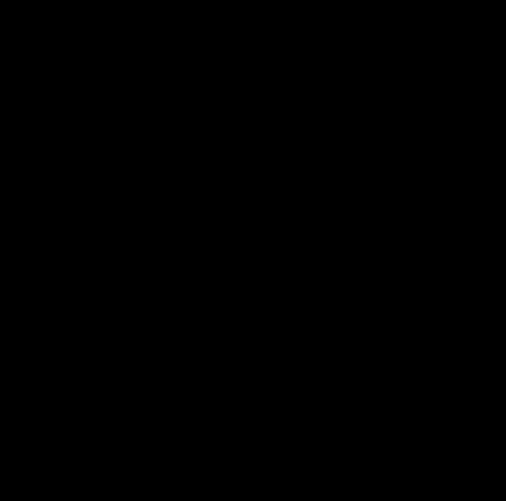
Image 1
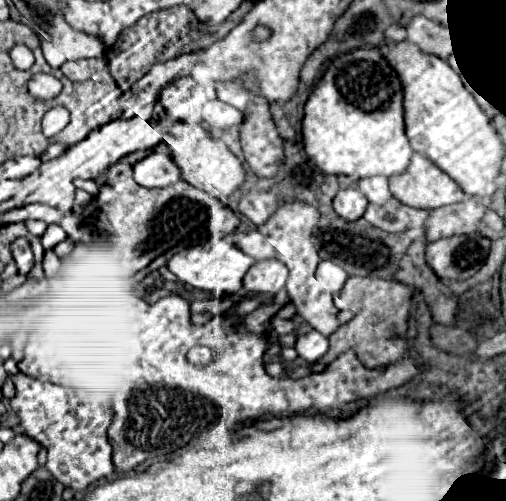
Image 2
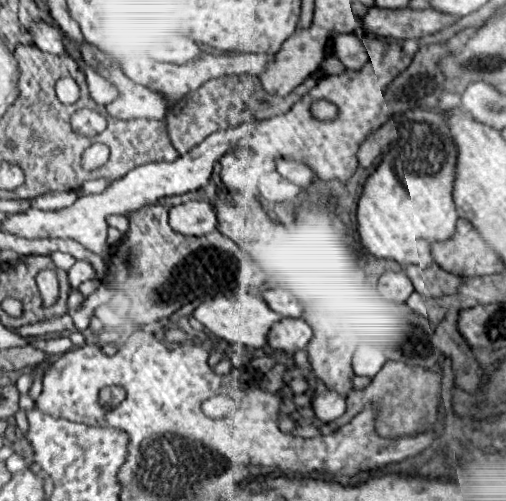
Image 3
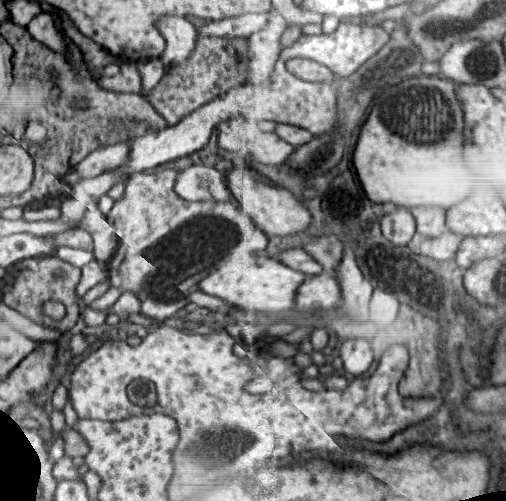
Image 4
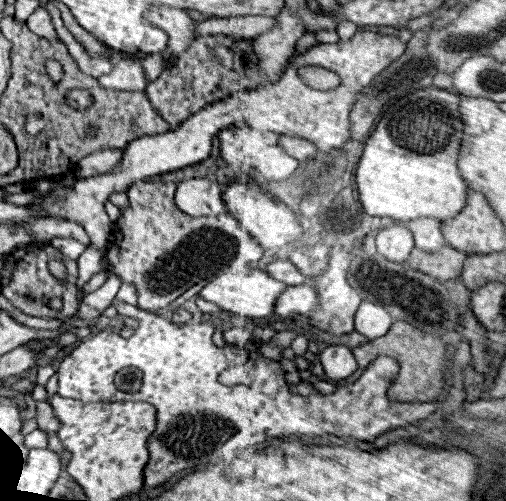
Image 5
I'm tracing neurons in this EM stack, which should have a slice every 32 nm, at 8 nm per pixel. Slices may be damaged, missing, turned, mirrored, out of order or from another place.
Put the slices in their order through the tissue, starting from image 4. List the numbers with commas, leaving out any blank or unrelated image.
4, 5, 3, 2

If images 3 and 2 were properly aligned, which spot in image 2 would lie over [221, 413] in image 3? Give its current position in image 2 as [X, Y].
[207, 362]

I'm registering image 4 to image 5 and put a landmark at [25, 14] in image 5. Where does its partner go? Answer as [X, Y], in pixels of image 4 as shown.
[24, 20]

